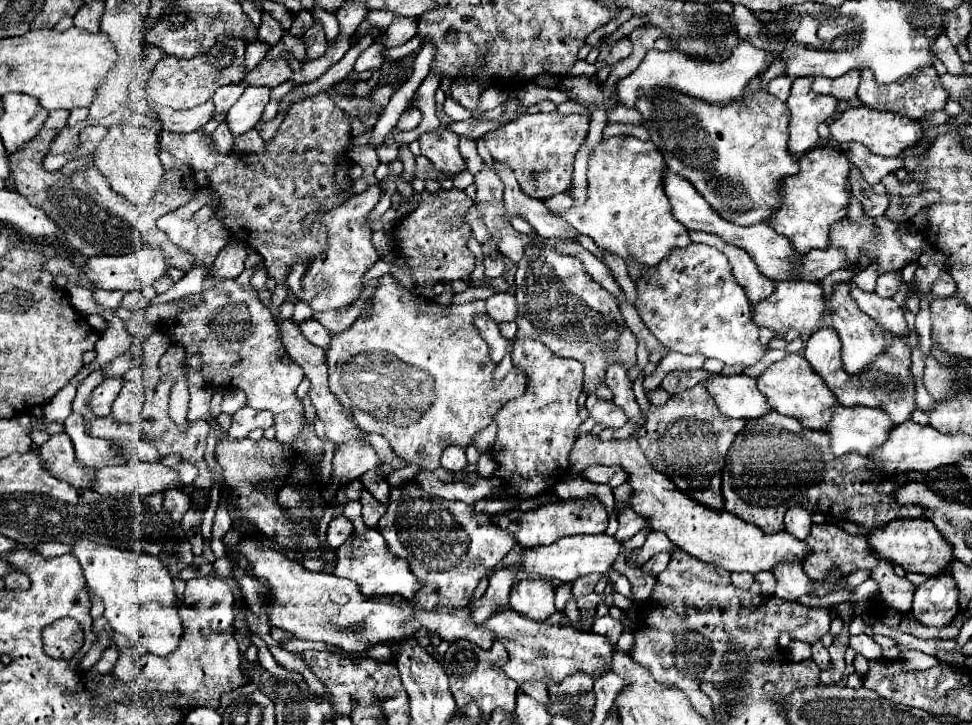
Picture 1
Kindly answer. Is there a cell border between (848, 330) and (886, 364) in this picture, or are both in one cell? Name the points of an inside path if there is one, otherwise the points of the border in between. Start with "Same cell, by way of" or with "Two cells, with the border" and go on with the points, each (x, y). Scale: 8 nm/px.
Two cells, with the border (836, 332), (842, 341), (841, 359), (844, 370), (852, 376), (861, 376), (870, 371), (876, 358), (885, 353), (888, 341)

